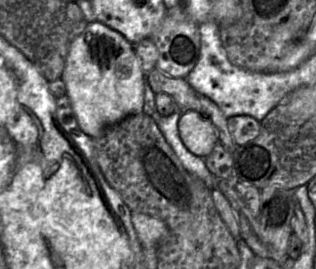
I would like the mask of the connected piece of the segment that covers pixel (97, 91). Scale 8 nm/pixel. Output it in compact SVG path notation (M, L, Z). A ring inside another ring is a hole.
M95 20L72 42L63 76L80 129L91 138L124 118L142 112L145 75L134 45L122 34Z

